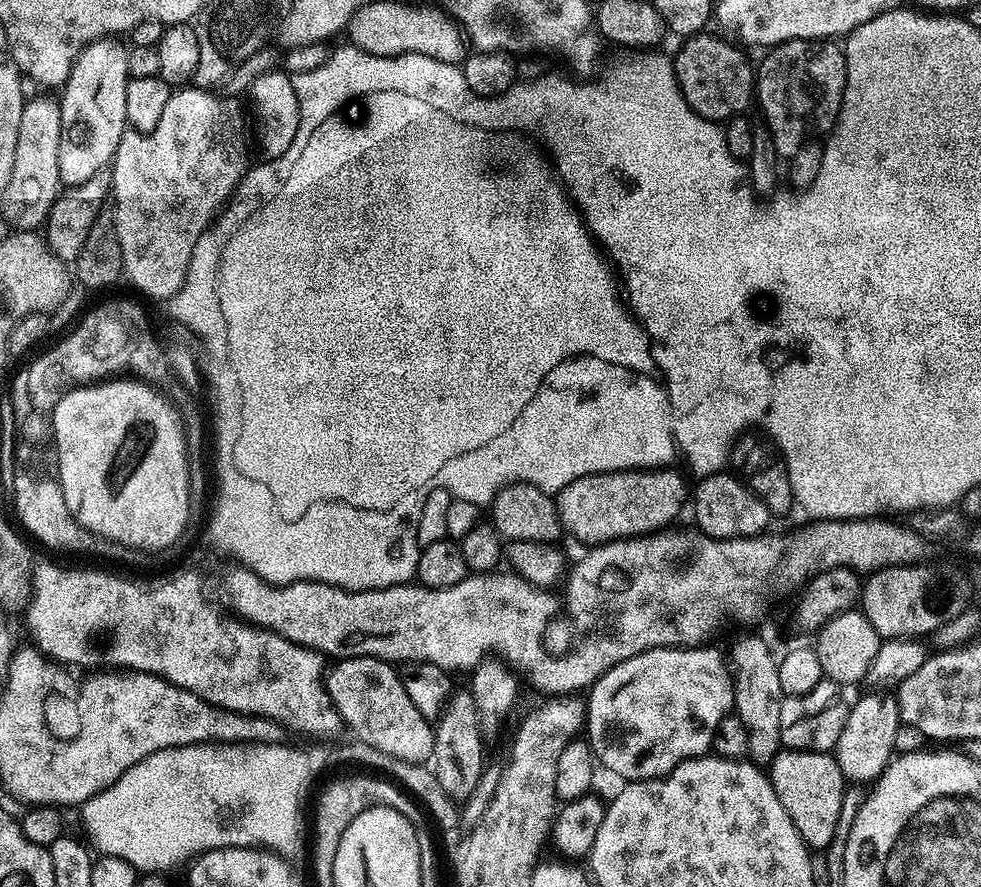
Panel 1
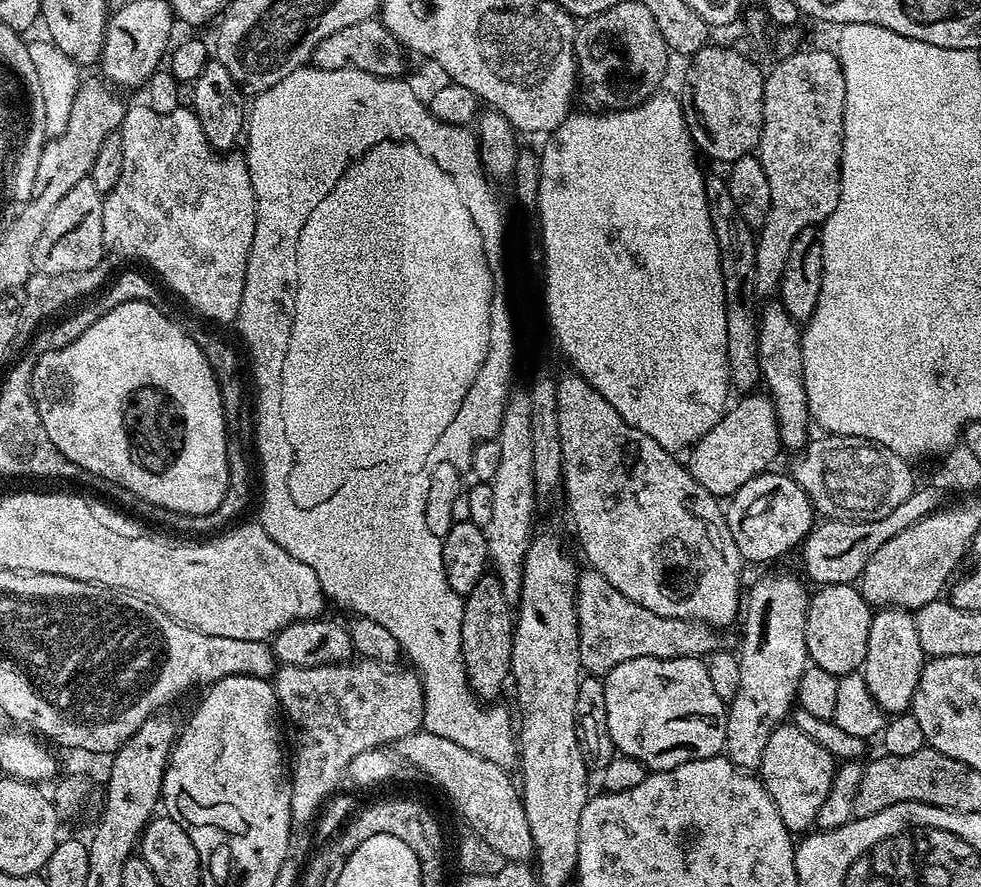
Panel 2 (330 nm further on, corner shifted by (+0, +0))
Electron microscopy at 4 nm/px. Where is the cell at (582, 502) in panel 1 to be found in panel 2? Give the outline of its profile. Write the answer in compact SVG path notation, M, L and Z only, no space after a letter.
M748 394L725 411L724 417L687 453L688 473L710 494L717 498L731 498L750 478L773 467L772 459L782 445L778 434L776 411L767 395Z

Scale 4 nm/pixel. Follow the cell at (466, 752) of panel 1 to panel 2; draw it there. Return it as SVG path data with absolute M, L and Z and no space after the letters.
M486 574L474 590L465 597L462 618L462 646L464 669L468 685L478 698L496 698L510 680L512 670L512 638L514 612L510 602L502 595L500 580L494 574Z

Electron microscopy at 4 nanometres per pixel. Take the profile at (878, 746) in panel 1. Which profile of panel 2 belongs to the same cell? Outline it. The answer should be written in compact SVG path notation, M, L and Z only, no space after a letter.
M903 608L879 609L870 622L870 638L866 646L862 675L874 702L878 702L885 714L911 709L914 690L925 663L922 642L918 642L915 615Z

